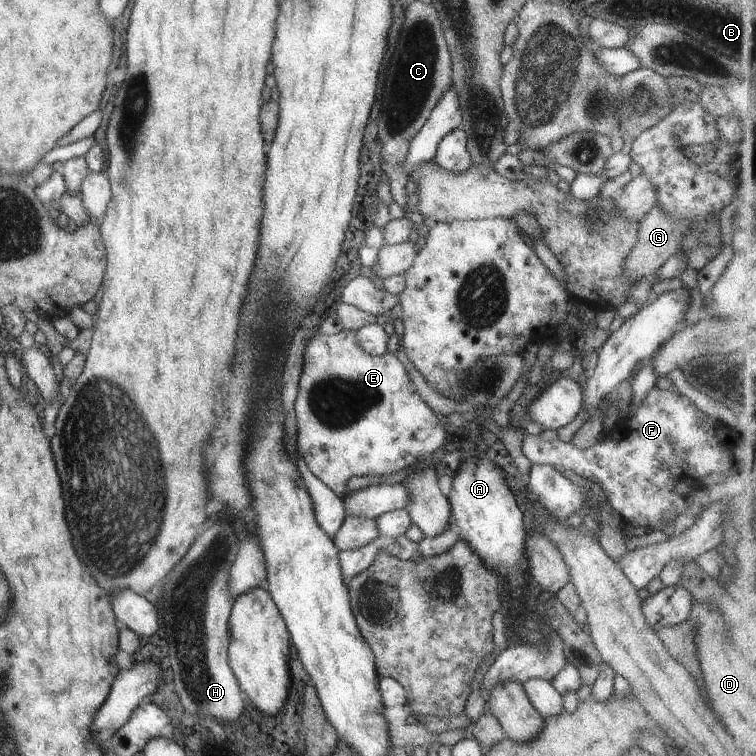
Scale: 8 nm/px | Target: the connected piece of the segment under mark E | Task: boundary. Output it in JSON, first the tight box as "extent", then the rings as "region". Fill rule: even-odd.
{"extent":[293,330,448,497],"region":[[[343,330],[334,335],[323,336],[321,332],[316,332],[312,338],[307,340],[307,344],[303,350],[303,364],[301,367],[300,381],[298,381],[297,394],[293,404],[293,410],[296,420],[296,450],[297,458],[303,458],[307,464],[309,472],[318,478],[329,490],[342,497],[347,493],[344,483],[351,476],[363,476],[367,474],[381,476],[391,474],[401,468],[406,468],[417,460],[423,460],[425,456],[429,456],[433,451],[440,447],[448,446],[448,436],[443,428],[443,424],[439,422],[437,414],[431,411],[431,408],[421,400],[419,394],[415,392],[413,384],[409,379],[406,371],[403,369],[401,362],[393,355],[385,351],[380,355],[367,354],[363,352],[357,342],[355,342],[355,332]]]}

